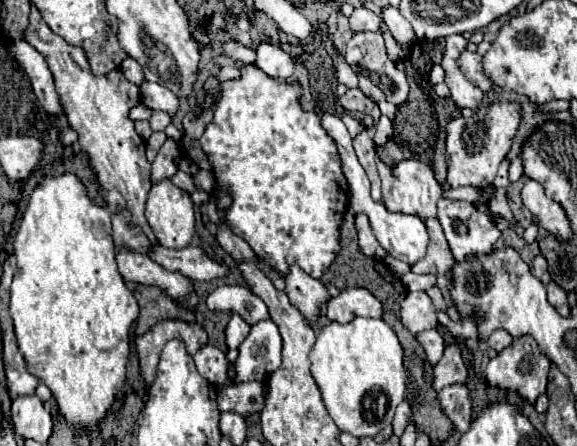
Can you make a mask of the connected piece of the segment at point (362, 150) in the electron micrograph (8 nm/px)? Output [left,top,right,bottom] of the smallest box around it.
[354,128,380,202]

